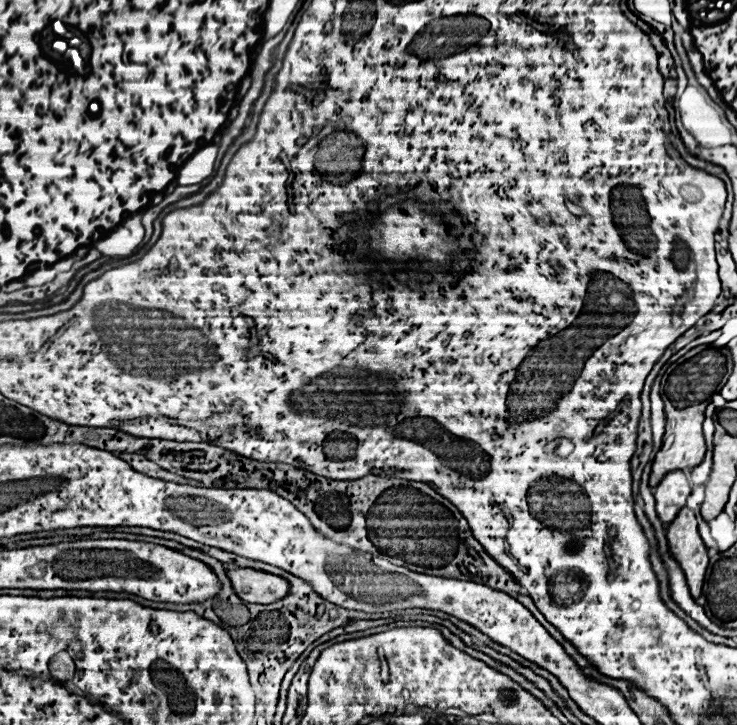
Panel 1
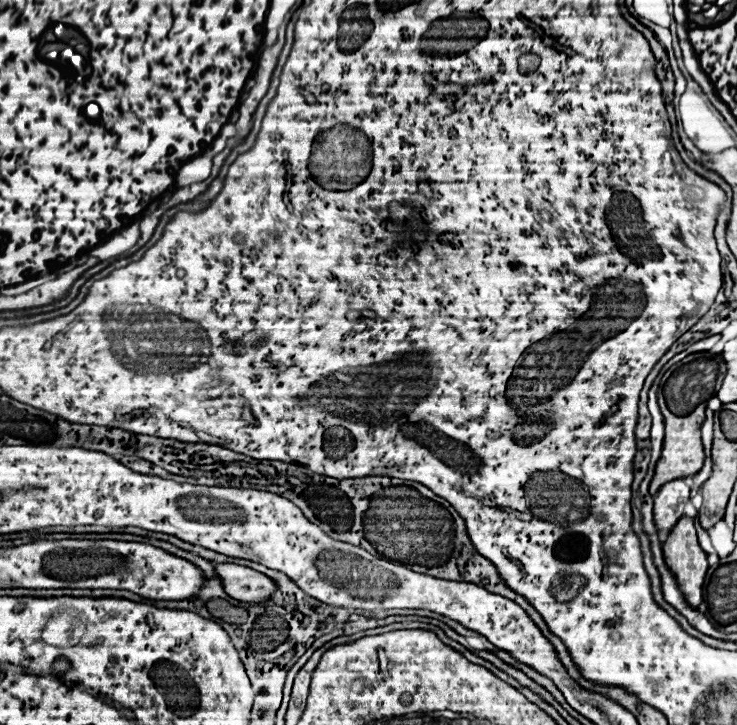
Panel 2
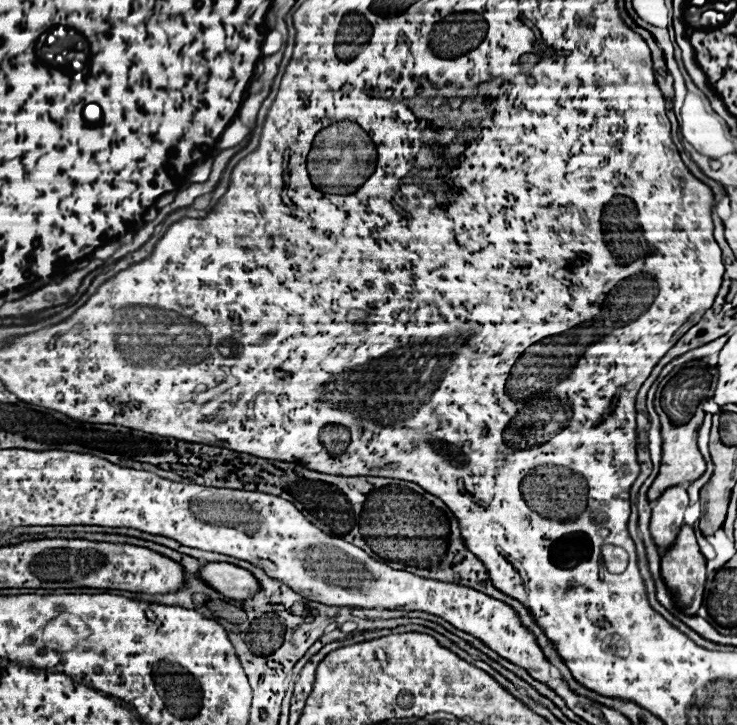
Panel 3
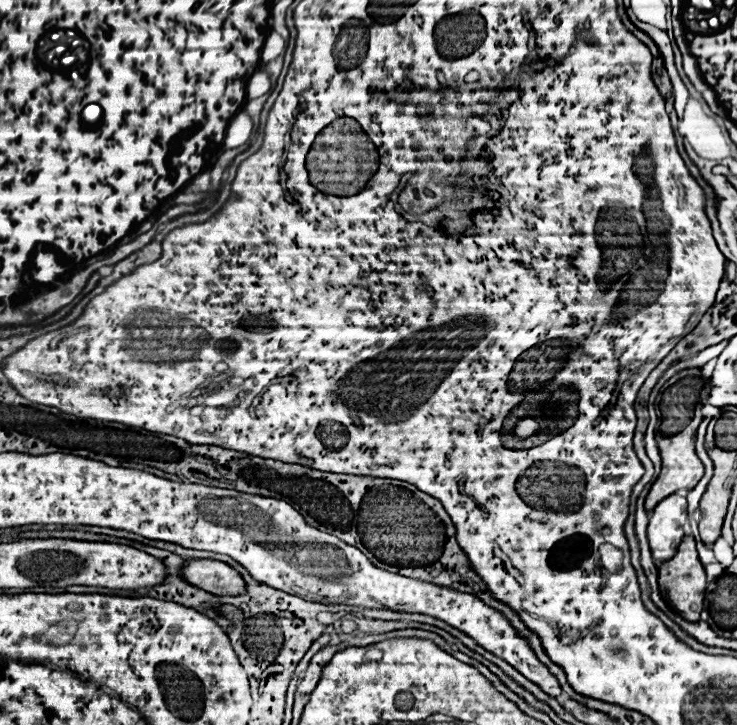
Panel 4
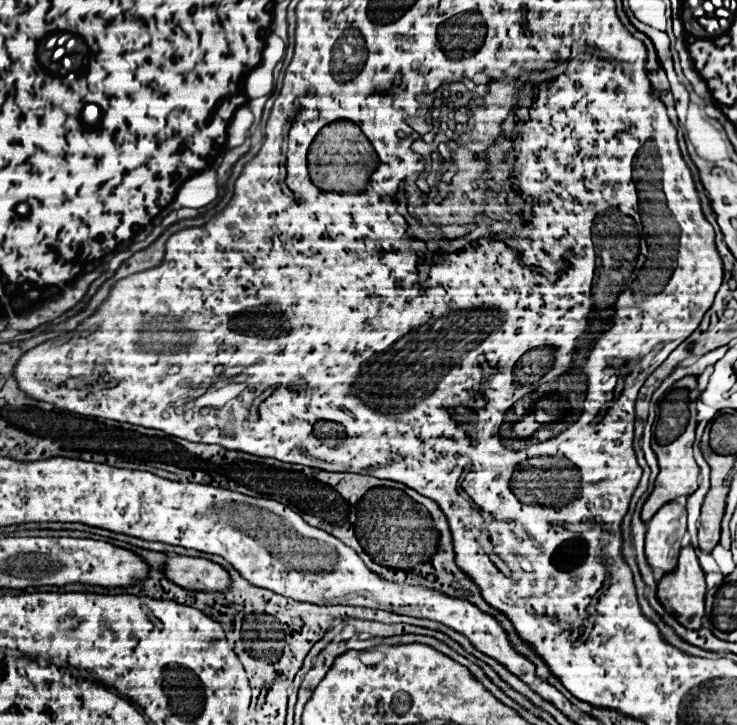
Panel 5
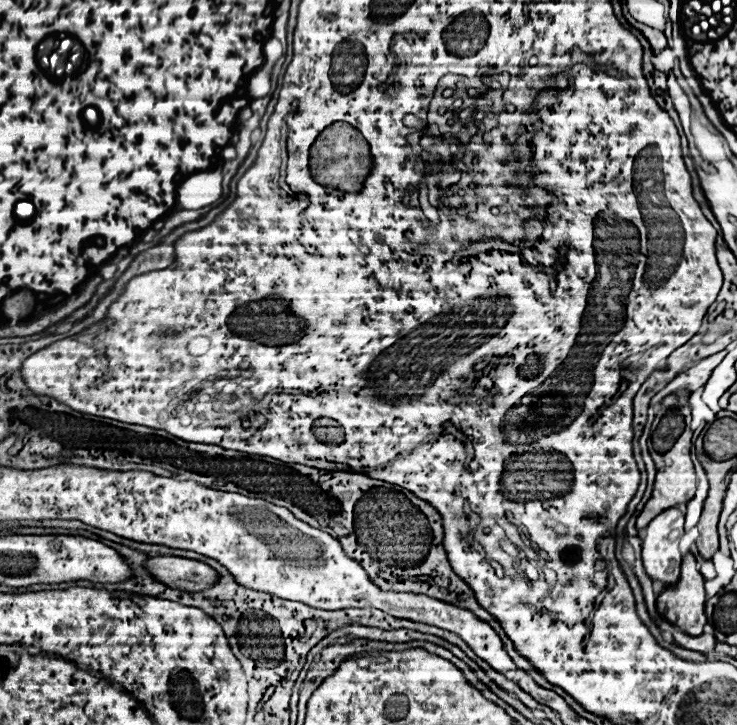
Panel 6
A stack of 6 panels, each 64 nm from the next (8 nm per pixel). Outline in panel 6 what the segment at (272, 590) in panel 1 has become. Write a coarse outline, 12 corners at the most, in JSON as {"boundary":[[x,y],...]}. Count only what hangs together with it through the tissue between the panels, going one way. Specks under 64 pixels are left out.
{"boundary":[[152,556],[148,572],[170,588],[204,590],[218,582],[206,562]]}

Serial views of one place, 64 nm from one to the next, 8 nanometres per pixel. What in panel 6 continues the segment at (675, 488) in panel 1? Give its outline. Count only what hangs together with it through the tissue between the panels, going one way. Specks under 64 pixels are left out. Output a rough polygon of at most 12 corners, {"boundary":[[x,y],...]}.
{"boundary":[[660,512],[642,534],[642,562],[652,580],[680,576],[684,514]]}

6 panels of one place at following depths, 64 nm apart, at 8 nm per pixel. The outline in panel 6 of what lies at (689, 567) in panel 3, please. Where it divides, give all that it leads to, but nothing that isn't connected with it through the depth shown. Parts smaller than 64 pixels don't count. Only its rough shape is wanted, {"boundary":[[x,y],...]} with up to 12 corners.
{"boundary":[[686,552],[680,578],[658,594],[658,610],[690,636],[706,624],[704,576]]}

